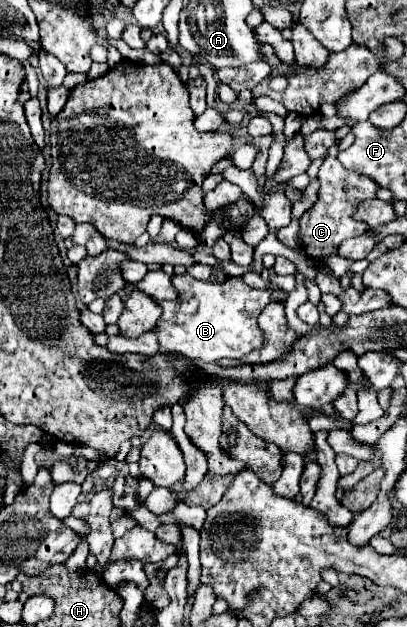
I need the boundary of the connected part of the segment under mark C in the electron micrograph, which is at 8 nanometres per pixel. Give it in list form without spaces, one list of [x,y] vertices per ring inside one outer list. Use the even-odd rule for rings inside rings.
[[[327,155],[321,169],[319,169],[319,193],[317,193],[317,203],[303,213],[301,221],[299,221],[299,247],[303,249],[303,253],[315,261],[319,261],[323,255],[335,255],[337,247],[349,239],[349,237],[357,237],[363,235],[367,231],[365,223],[357,223],[353,219],[353,211],[357,209],[357,203],[361,203],[361,199],[369,199],[375,197],[375,191],[379,189],[373,179],[369,177],[361,177],[357,173],[351,173],[349,169],[341,167],[337,163],[337,159],[333,155]]]

